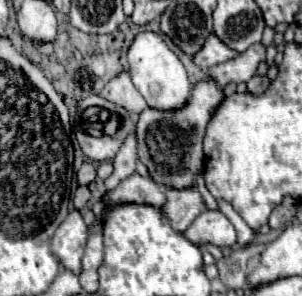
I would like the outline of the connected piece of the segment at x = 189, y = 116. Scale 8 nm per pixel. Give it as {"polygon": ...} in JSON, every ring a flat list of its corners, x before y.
{"polygon":[[206,76,192,86,192,96,184,106,174,110,156,110,148,106,146,110,140,112,136,124,138,160,148,168,150,178,156,184,176,190,196,186,196,174,200,174,204,168,202,138,222,98,224,98,222,86,212,76]]}

